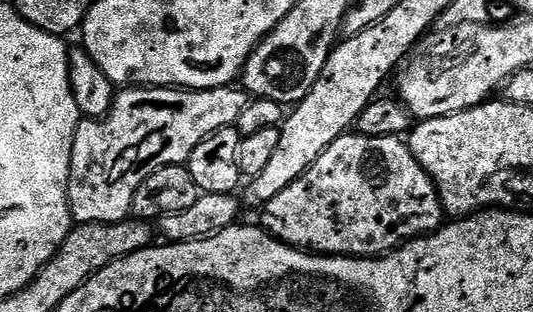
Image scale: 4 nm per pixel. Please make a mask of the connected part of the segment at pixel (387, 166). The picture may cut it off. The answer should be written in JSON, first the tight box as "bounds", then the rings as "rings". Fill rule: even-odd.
{"bounds":[261,133,444,257],"rings":[[[357,133],[341,135],[306,172],[288,189],[280,189],[272,201],[262,208],[261,226],[274,239],[308,251],[315,255],[352,255],[355,257],[377,257],[398,250],[411,239],[420,239],[444,223],[442,202],[436,185],[426,170],[412,157],[410,144],[405,138],[364,137]]]}

